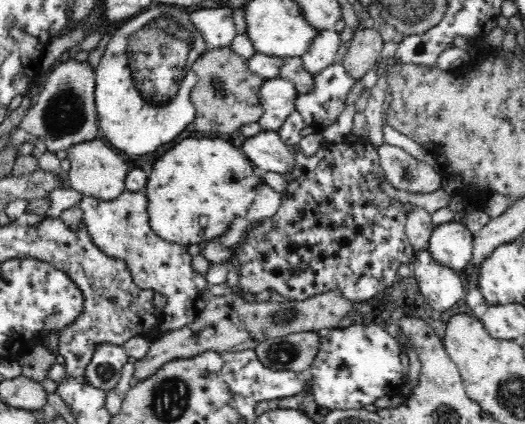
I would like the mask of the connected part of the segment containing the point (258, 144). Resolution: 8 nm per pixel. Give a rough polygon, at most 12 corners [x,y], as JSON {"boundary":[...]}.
{"boundary":[[277,131],[248,138],[241,150],[263,173],[284,176],[294,151]]}

